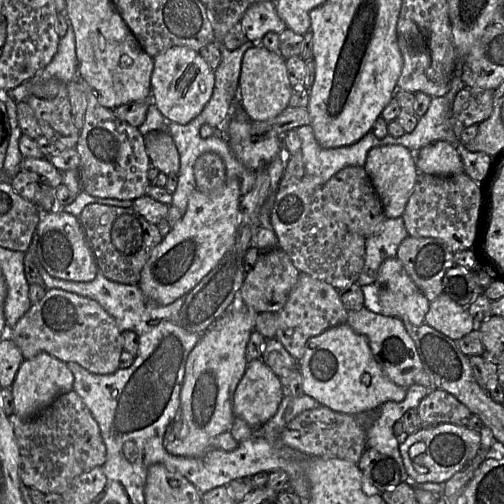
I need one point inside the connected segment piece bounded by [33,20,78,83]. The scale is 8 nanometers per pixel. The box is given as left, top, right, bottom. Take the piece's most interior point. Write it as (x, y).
(64, 65)

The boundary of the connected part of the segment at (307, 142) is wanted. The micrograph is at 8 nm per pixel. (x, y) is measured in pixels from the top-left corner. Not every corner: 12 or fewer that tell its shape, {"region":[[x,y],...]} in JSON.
{"region":[[310,125],[295,131],[306,174],[320,185],[370,149],[388,145],[369,132],[349,146],[324,148]]}

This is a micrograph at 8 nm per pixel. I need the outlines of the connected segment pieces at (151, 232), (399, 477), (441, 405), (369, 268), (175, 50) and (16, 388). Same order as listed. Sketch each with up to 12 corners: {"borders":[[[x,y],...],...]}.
{"borders":[[[88,204],[78,220],[99,272],[138,285],[163,240],[132,207]],[[375,449],[357,466],[365,481],[383,493],[408,480],[403,466]],[[441,389],[416,410],[422,428],[442,423],[466,426],[464,404]],[[402,216],[366,238],[357,284],[372,285],[408,237]],[[192,48],[153,58],[150,101],[185,125],[210,100],[214,71]],[[42,352],[24,360],[11,386],[29,419],[73,390],[68,365]]]}

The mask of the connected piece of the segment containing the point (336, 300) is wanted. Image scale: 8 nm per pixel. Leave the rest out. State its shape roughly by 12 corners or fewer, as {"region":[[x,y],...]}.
{"region":[[300,273],[276,313],[279,340],[300,360],[307,342],[346,323],[338,289]]}

